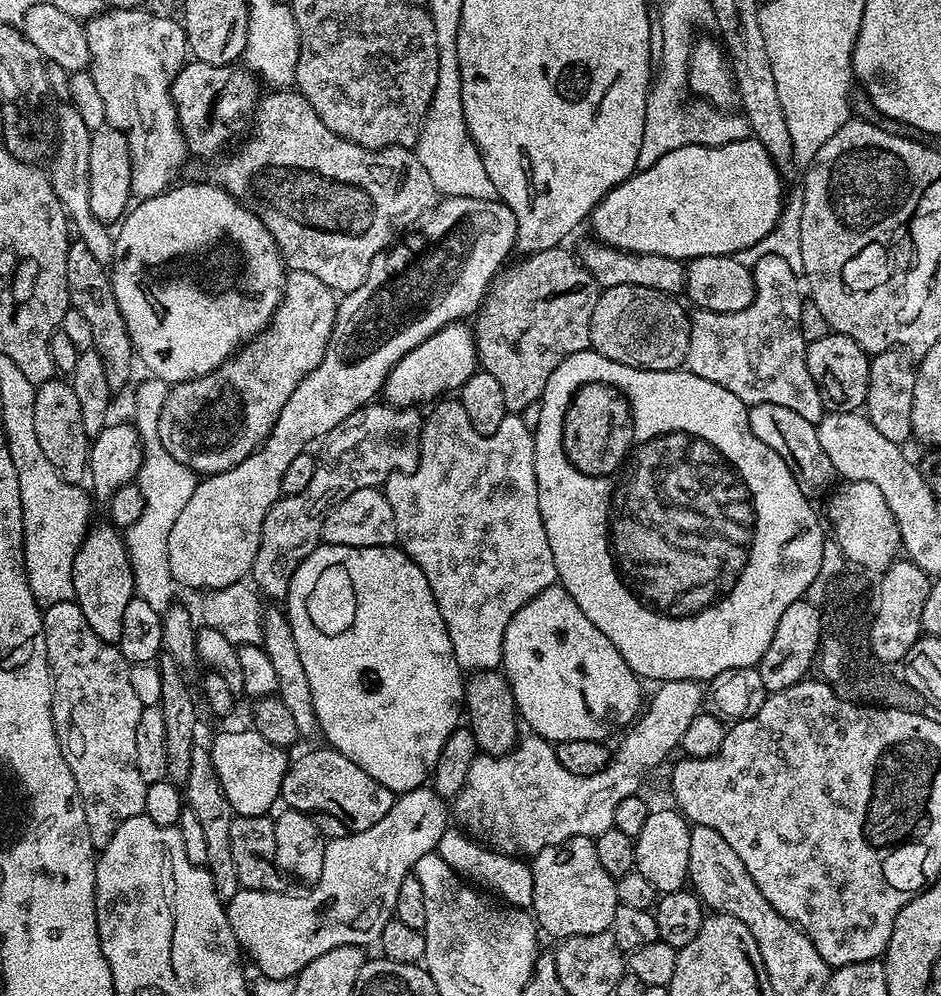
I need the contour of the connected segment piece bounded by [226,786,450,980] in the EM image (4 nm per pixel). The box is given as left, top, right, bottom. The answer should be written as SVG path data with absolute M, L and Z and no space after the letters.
M421 786L399 793L394 806L390 806L390 814L386 814L382 822L374 822L374 826L364 832L349 831L347 836L327 841L321 877L311 885L312 892L306 893L305 896L288 896L289 894L284 892L259 892L241 888L234 894L234 898L226 901L226 907L230 926L247 959L249 956L260 967L260 976L269 976L271 980L292 980L300 975L303 970L300 964L280 964L280 912L316 912L320 920L328 920L328 928L324 928L324 940L320 940L320 944L334 944L336 947L343 944L375 945L386 922L394 918L398 886L402 886L402 878L406 878L415 869L418 858L439 849L442 834L447 832L449 827L449 801L439 796L435 788Z

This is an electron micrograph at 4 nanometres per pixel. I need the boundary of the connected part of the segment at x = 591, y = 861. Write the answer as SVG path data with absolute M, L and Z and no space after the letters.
M575 836L561 844L546 846L537 856L531 857L530 867L534 878L534 894L531 911L539 931L548 936L556 936L557 941L565 940L578 934L598 934L611 929L614 910L616 909L616 881L598 862L596 842L590 836Z

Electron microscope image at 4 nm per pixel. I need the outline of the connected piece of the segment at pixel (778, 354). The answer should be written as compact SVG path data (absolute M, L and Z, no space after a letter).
M767 256L751 265L756 296L746 310L737 312L701 312L691 317L690 350L686 361L687 371L698 378L706 378L706 382L714 382L722 386L722 390L730 390L734 398L744 405L773 404L786 406L786 410L794 410L794 414L802 414L806 422L819 424L826 414L826 405L820 397L818 386L814 386L814 378L810 378L810 370L806 370L806 347L802 338L802 330L798 326L798 314L802 314L802 284L798 274L790 270L790 265L777 256Z

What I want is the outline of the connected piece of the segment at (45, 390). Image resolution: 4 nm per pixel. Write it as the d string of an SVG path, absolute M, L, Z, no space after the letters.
M53 378L37 387L34 398L34 431L38 433L42 454L46 454L50 466L56 468L56 473L66 482L80 484L89 471L90 438L84 433L78 398L67 379Z

